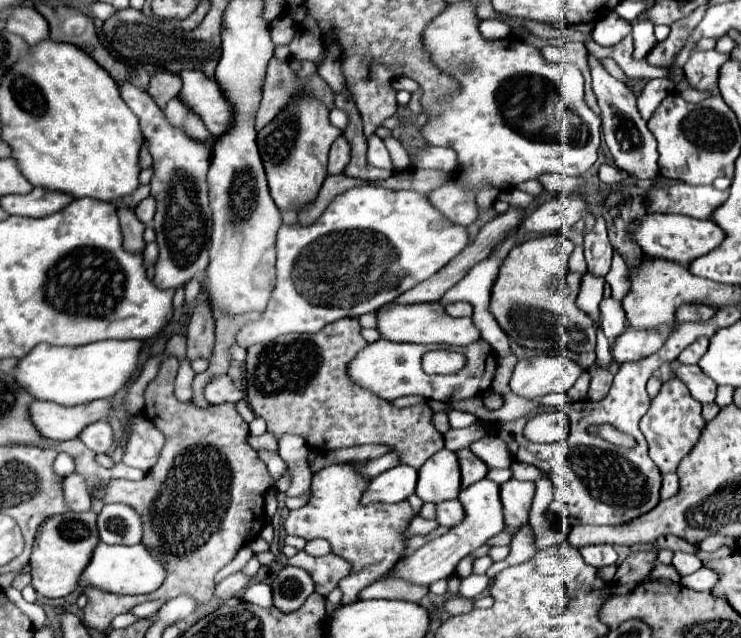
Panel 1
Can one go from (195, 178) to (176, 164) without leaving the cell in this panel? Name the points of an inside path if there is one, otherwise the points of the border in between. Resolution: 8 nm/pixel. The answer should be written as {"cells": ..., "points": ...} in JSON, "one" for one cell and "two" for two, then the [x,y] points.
{"cells":"one","points":[[189,166]]}

